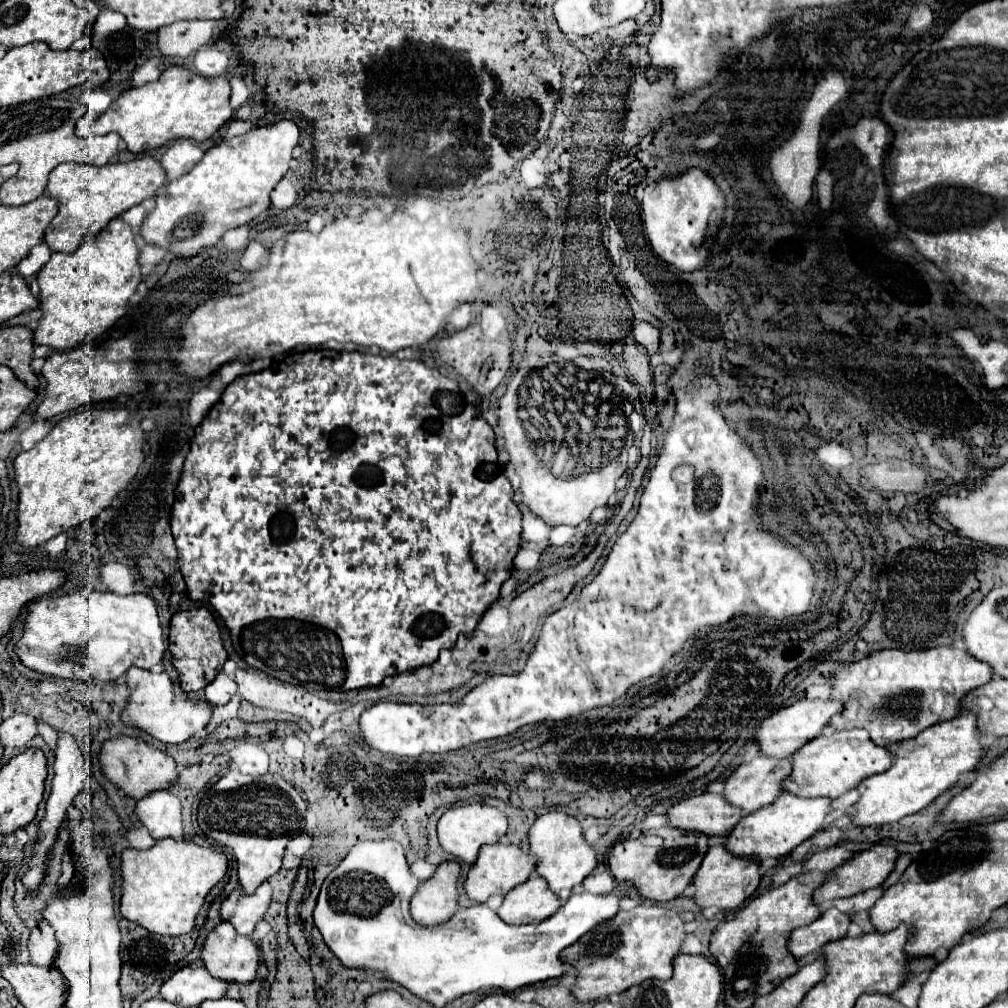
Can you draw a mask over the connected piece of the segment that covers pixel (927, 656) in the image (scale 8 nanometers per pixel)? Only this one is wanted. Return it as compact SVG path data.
M933 647L925 651L871 651L859 663L839 665L831 673L829 699L843 701L843 711L831 717L829 727L837 731L861 727L869 731L875 745L889 747L897 741L915 737L935 723L957 717L961 699L969 691L989 683L991 677L991 667L963 649Z

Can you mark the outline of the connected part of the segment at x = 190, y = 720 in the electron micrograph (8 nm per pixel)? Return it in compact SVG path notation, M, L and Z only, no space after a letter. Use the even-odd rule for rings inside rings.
M131 667L127 671L127 687L129 699L125 709L121 711L121 723L125 723L127 727L135 727L143 733L149 733L161 743L183 743L195 731L203 729L211 719L213 705L201 701L195 703L189 701L183 693L177 693L177 685L171 685L171 679L165 671L151 673L139 667Z

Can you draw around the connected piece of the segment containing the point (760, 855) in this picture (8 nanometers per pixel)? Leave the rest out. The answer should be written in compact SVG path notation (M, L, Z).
M783 791L771 805L745 815L739 825L735 825L735 829L725 837L723 845L727 845L727 849L731 849L731 853L735 853L737 857L755 857L757 861L763 861L767 857L785 857L793 847L813 837L823 827L829 805L831 799L827 797L803 799Z

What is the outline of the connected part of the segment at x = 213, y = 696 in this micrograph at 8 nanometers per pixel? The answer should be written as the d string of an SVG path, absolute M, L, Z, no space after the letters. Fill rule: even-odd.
M221 671L221 673L205 687L205 697L207 697L207 701L211 701L213 705L225 705L225 703L229 703L229 699L233 697L235 691L237 691L237 683Z

